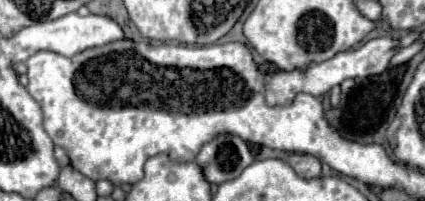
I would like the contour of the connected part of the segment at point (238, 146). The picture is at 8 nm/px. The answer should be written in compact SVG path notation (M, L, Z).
M218 135L206 143L196 157L206 181L216 185L236 179L252 161L254 157L250 155L246 141L234 135Z

